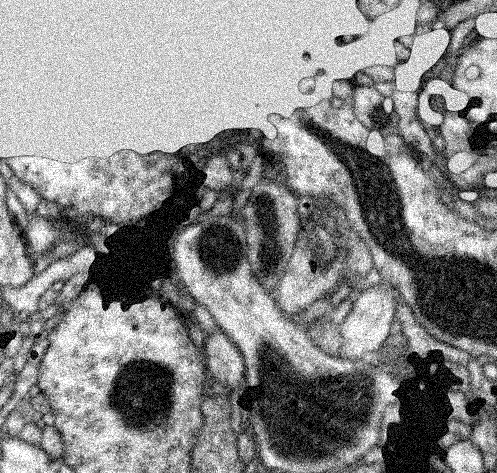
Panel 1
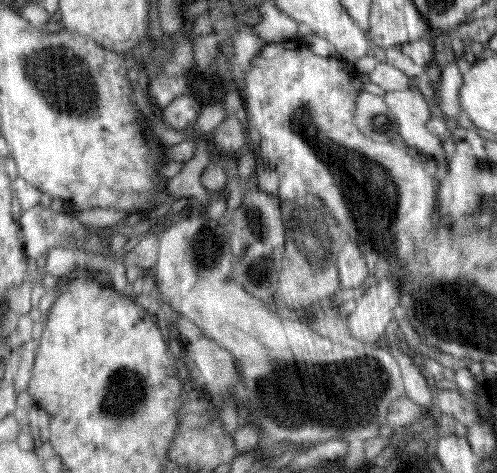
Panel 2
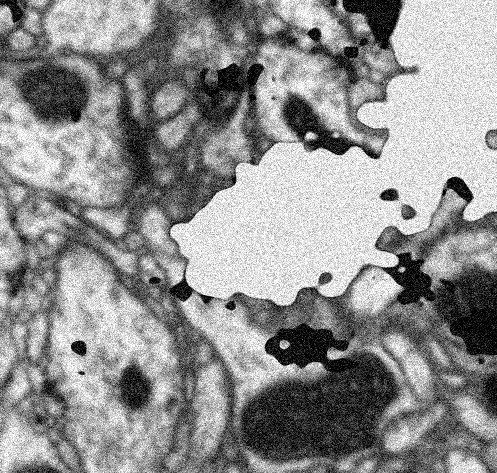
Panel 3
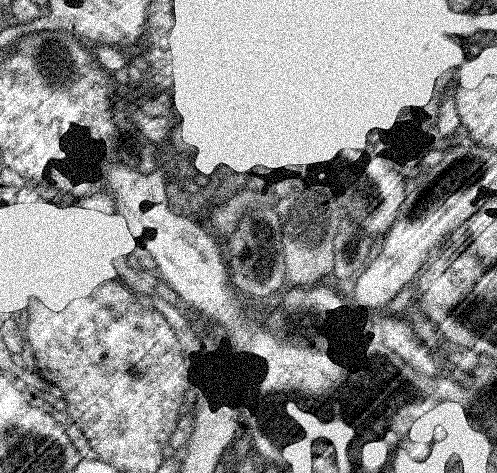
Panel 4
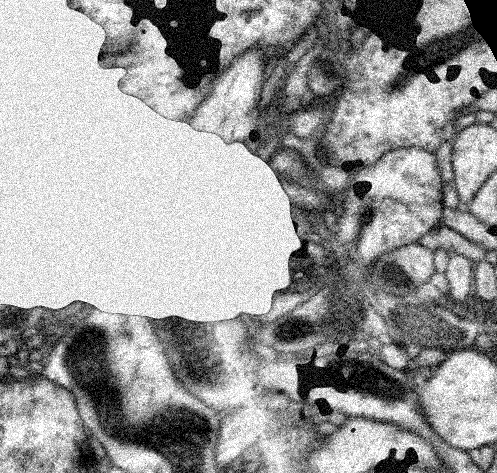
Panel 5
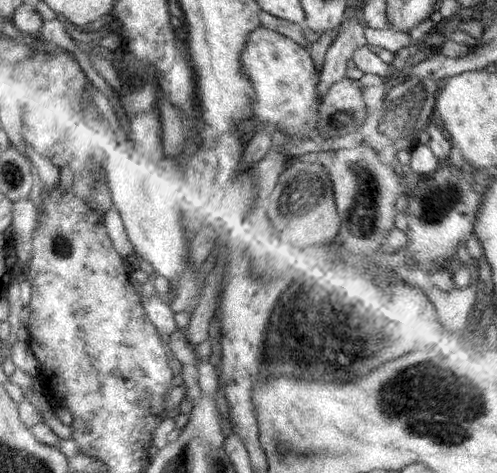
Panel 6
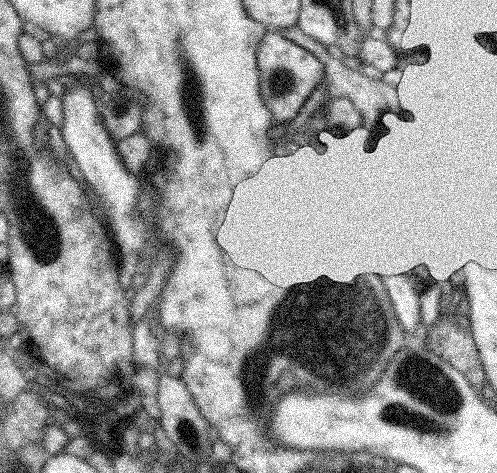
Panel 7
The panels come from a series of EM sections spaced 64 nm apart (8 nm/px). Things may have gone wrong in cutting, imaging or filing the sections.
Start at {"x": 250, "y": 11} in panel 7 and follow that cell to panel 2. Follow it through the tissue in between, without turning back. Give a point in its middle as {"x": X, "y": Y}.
{"x": 310, "y": 0}

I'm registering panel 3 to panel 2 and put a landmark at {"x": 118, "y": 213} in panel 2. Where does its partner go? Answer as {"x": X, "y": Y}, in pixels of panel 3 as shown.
{"x": 114, "y": 220}

